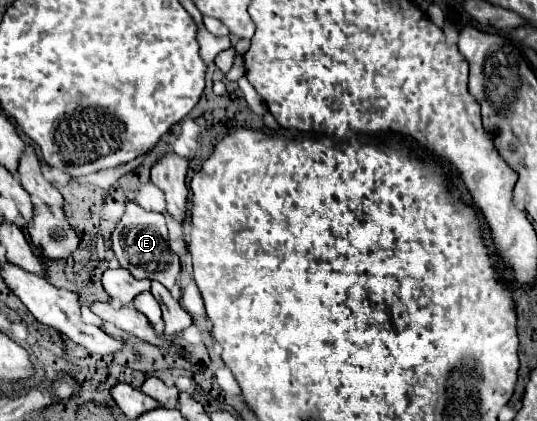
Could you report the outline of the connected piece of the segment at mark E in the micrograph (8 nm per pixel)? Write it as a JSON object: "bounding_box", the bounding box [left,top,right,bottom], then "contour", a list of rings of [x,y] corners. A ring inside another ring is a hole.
{"bounding_box":[113,203,181,289],"contour":[[[127,203],[127,211],[117,223],[117,229],[113,233],[113,251],[119,259],[119,265],[125,267],[135,279],[161,281],[165,287],[171,289],[181,271],[181,265],[179,257],[169,249],[167,239],[169,235],[163,213],[151,213],[135,203]]]}

